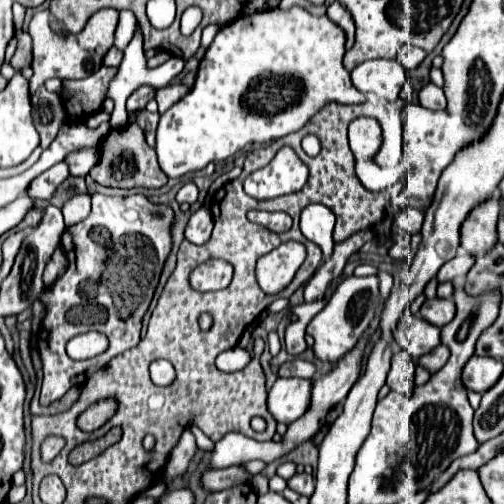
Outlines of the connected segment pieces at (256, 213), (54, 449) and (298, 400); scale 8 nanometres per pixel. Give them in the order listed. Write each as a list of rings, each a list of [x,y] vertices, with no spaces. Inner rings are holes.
[[[251,210],[247,214],[251,222],[259,222],[261,226],[269,228],[271,231],[287,231],[292,226],[292,218],[285,212],[261,212],[261,210]]]
[[[50,436],[46,438],[45,442],[41,444],[41,460],[43,462],[51,462],[65,445],[65,440],[57,436]]]
[[[277,378],[267,396],[269,414],[277,422],[291,424],[301,418],[311,402],[311,380]]]

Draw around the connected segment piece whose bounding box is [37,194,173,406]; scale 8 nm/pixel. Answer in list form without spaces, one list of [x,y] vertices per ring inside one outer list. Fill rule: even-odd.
[[[91,194],[91,214],[65,228],[63,232],[63,248],[65,256],[69,260],[67,270],[37,296],[39,302],[45,306],[45,316],[43,316],[43,326],[41,326],[41,344],[39,344],[39,354],[43,362],[43,380],[40,392],[40,404],[48,406],[58,400],[73,386],[83,386],[93,372],[101,370],[103,366],[109,364],[111,358],[117,354],[123,354],[125,350],[133,348],[139,344],[139,334],[141,334],[141,320],[151,304],[153,292],[157,288],[163,264],[171,252],[173,238],[171,238],[171,226],[173,226],[173,210],[163,204],[153,204],[149,202],[143,194],[133,194],[127,198],[121,196],[103,196],[103,194]],[[71,236],[69,248],[65,246],[65,238]],[[87,330],[99,330],[109,338],[109,350],[105,354],[99,354],[91,360],[71,360],[65,352],[65,344],[69,338],[75,334],[87,332]]]

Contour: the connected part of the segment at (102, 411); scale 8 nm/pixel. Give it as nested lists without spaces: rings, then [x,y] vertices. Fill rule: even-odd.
[[[114,398],[100,400],[97,403],[91,405],[89,408],[89,418],[91,418],[91,426],[93,431],[97,428],[101,428],[115,412],[117,412],[117,402]]]

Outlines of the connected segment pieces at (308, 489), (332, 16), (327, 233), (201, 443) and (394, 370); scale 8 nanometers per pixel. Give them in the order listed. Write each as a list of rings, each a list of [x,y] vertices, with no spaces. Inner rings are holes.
[[[303,472],[303,474],[295,474],[293,478],[289,478],[287,486],[291,490],[303,494],[303,496],[311,496],[313,490],[315,490],[315,480],[313,480],[313,476],[309,476],[309,474]]]
[[[331,2],[331,4],[327,6],[327,12],[325,12],[325,14],[329,16],[329,20],[333,20],[335,24],[339,24],[339,26],[343,28],[345,38],[347,38],[345,46],[347,46],[347,48],[351,48],[351,46],[353,46],[353,42],[355,42],[355,26],[353,26],[353,20],[351,20],[349,12],[347,12],[345,8],[341,8],[341,4]]]
[[[311,204],[301,212],[301,232],[311,242],[317,242],[325,256],[333,252],[333,226],[335,216],[323,204]]]
[[[189,422],[187,430],[191,430],[191,432],[193,432],[195,442],[197,442],[197,446],[199,446],[201,450],[207,450],[207,452],[209,452],[209,450],[213,448],[213,442],[211,442],[211,440],[209,440],[209,438],[207,438],[207,436],[205,436],[205,434],[203,434],[203,432],[201,432],[201,430],[199,430],[199,428],[193,424],[193,422]]]
[[[397,350],[391,358],[391,368],[387,374],[387,384],[391,390],[405,396],[413,396],[415,388],[415,362],[405,350]]]

